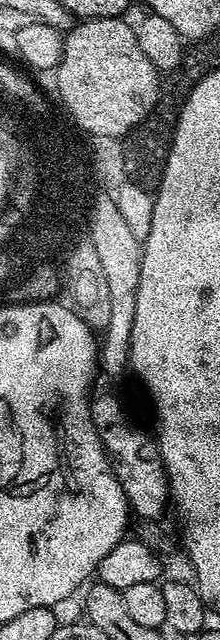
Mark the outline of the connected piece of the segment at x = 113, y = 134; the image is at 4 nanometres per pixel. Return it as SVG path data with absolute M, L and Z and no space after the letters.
M127 18L86 19L77 22L72 30L63 36L64 52L61 61L54 70L56 91L69 111L71 122L75 126L87 129L97 140L119 139L135 130L143 121L153 114L152 111L162 99L161 72L156 69L138 43L136 28L127 23Z

